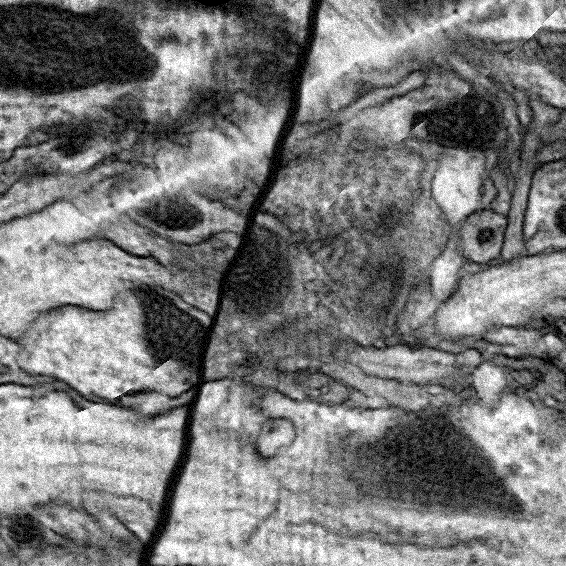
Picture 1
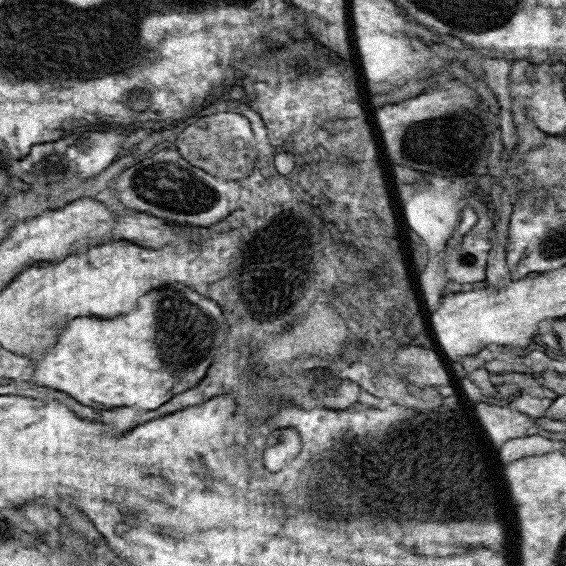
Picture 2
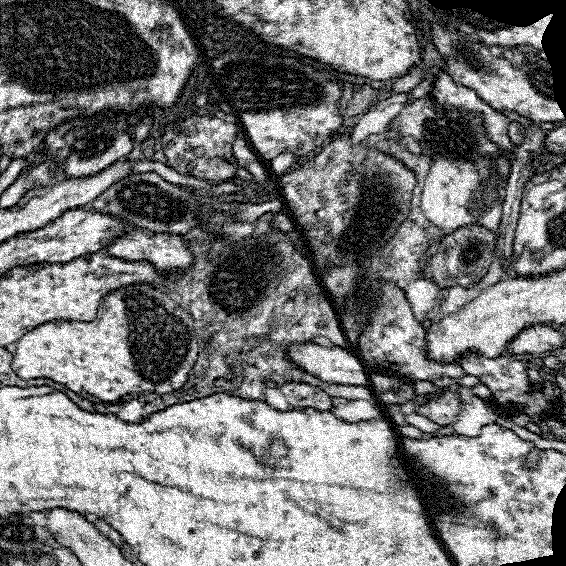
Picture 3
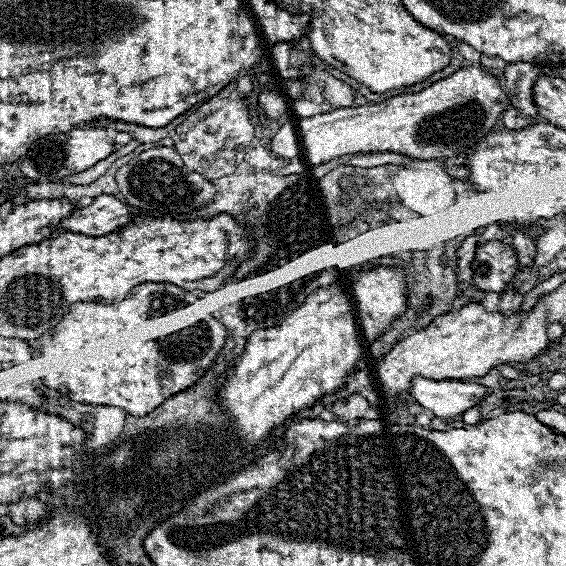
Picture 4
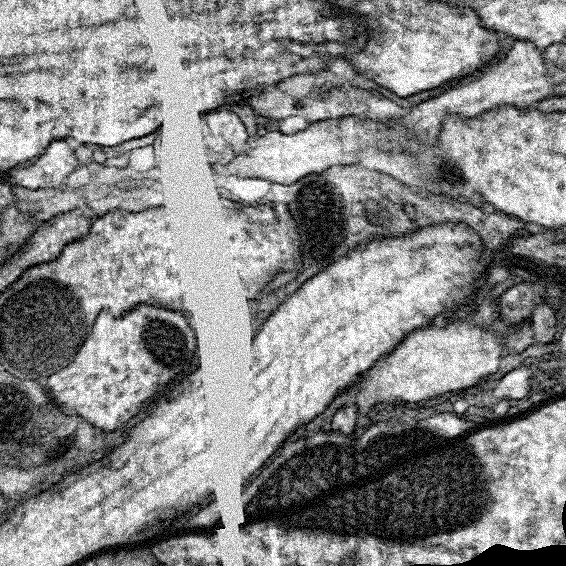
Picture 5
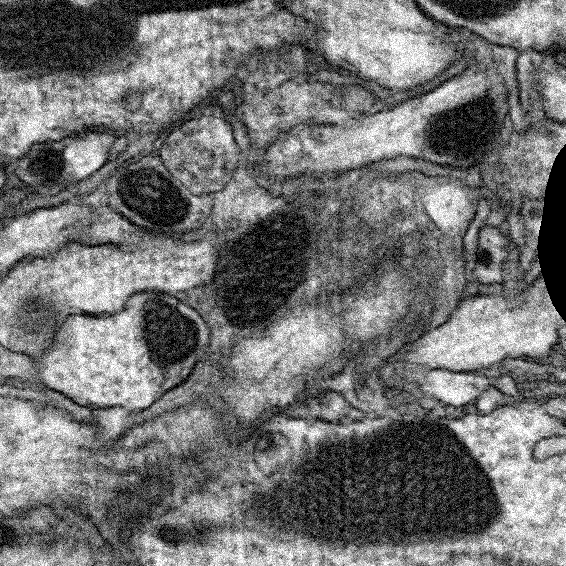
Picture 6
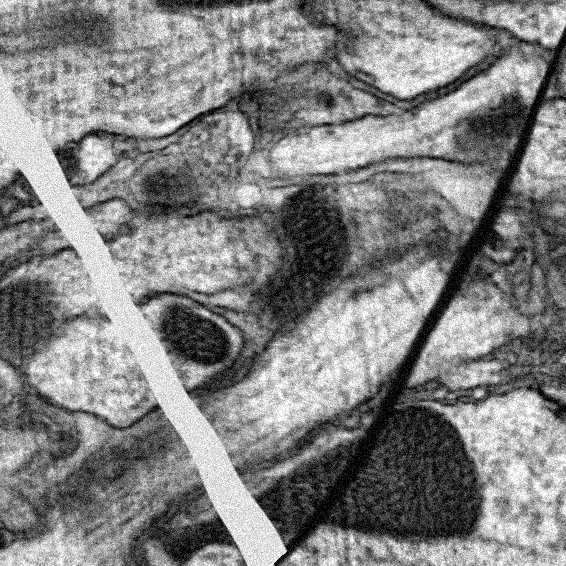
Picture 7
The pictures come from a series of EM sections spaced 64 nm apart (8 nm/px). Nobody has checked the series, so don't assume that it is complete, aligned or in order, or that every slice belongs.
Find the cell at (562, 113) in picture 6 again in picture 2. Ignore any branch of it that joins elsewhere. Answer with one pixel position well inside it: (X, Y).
(543, 96)

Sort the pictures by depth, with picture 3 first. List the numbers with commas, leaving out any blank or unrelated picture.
3, 1, 2, 6, 4, 7, 5

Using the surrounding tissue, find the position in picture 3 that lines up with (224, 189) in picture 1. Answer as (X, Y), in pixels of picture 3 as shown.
(221, 179)

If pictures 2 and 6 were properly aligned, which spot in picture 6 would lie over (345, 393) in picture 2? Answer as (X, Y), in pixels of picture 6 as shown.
(330, 404)

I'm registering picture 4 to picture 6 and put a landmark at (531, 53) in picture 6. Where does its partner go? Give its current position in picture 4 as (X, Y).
(518, 62)

